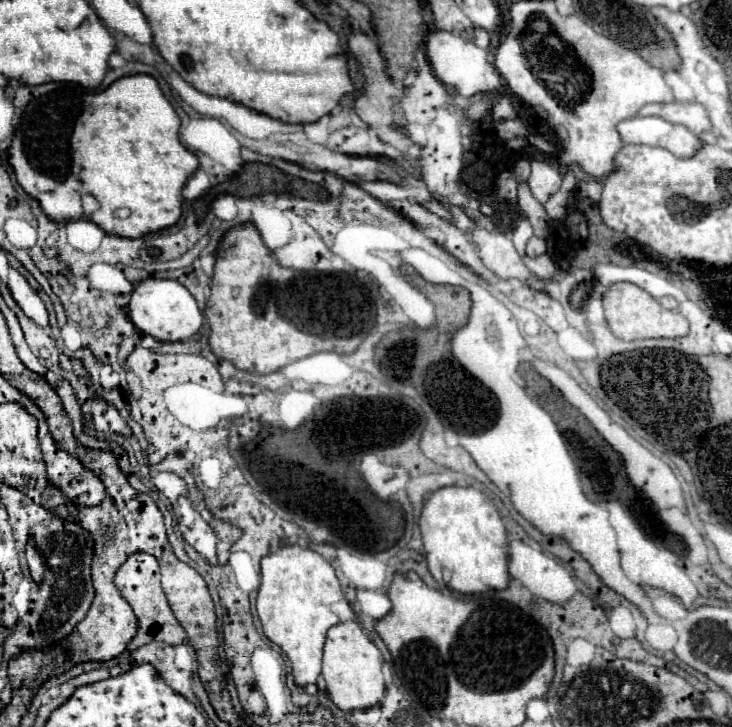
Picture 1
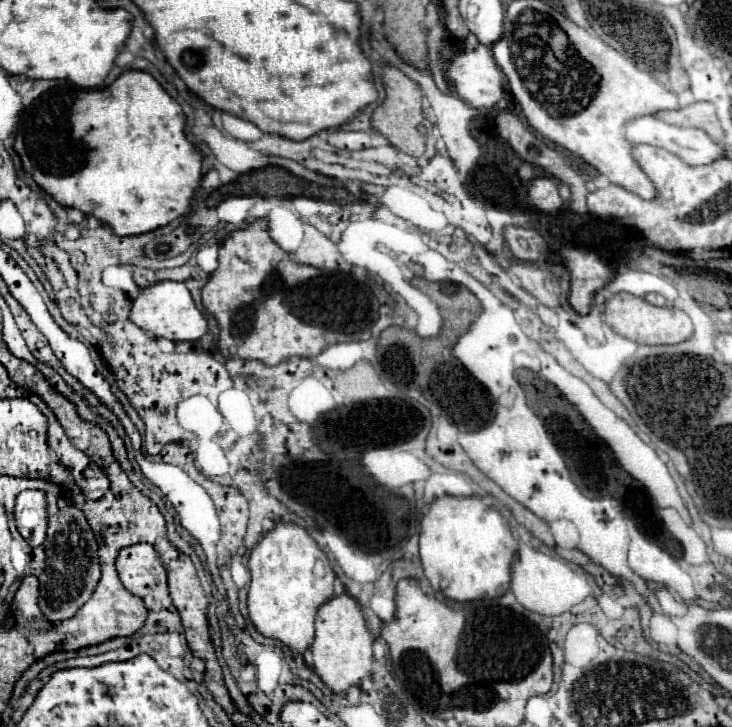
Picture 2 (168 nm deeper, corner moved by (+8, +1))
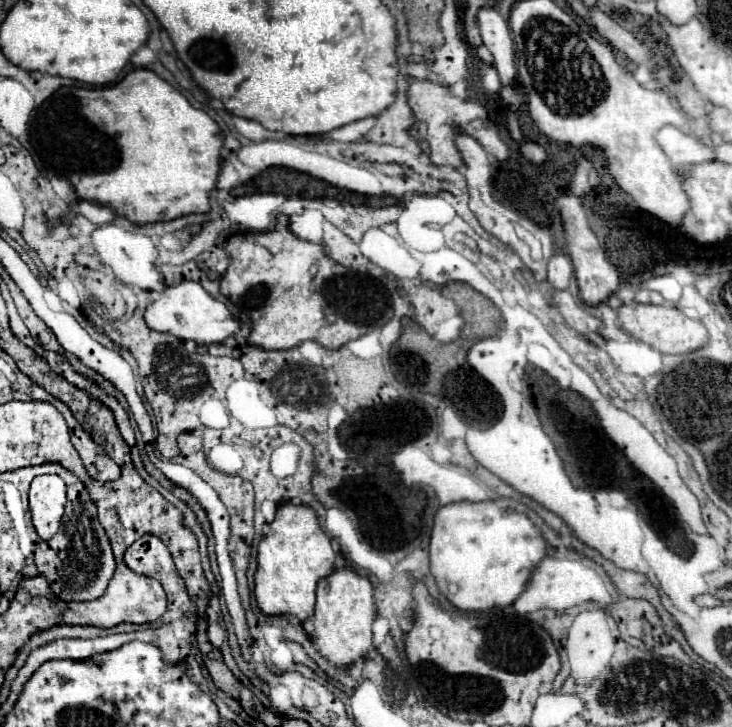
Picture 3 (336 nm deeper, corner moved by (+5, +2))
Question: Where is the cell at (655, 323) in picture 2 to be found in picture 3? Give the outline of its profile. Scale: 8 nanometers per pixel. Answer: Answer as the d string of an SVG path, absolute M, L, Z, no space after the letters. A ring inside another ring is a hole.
M623 304L617 310L621 328L631 334L633 338L649 344L651 348L663 352L663 354L687 354L697 348L701 348L707 342L707 330L701 322L687 318L683 312L679 312L673 306L653 306L653 304Z

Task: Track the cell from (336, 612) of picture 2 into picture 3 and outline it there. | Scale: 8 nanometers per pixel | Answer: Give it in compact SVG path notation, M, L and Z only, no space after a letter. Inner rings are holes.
M347 568L335 570L323 578L317 586L317 604L313 614L315 648L323 658L335 666L353 666L371 650L371 626L377 618L377 606L373 600L373 586L365 576L359 576Z

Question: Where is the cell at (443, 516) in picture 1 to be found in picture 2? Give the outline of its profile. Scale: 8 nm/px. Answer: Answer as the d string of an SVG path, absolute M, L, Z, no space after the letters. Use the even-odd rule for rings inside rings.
M440 497L430 505L430 511L422 517L420 529L420 557L424 565L424 573L432 587L440 589L448 599L466 603L476 599L496 599L502 597L510 589L512 579L512 563L518 551L518 541L512 531L506 527L504 517L486 505L480 497Z

